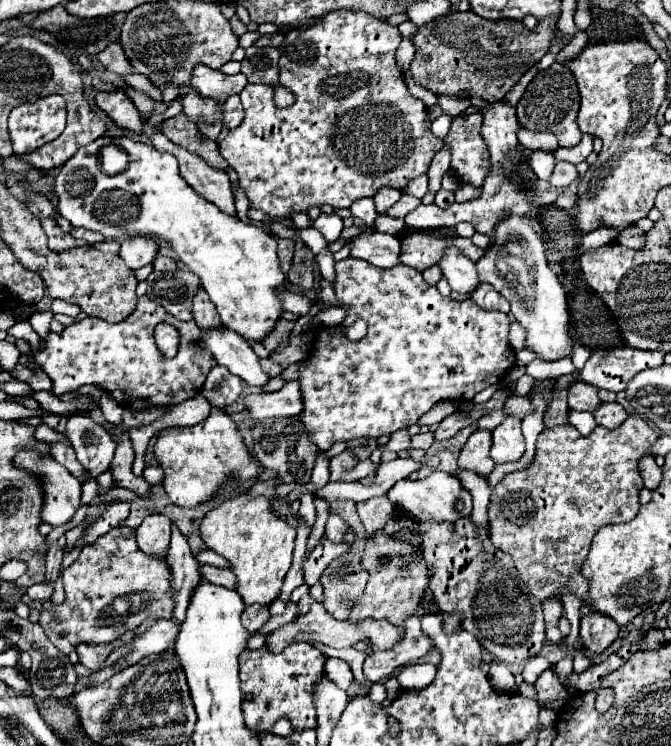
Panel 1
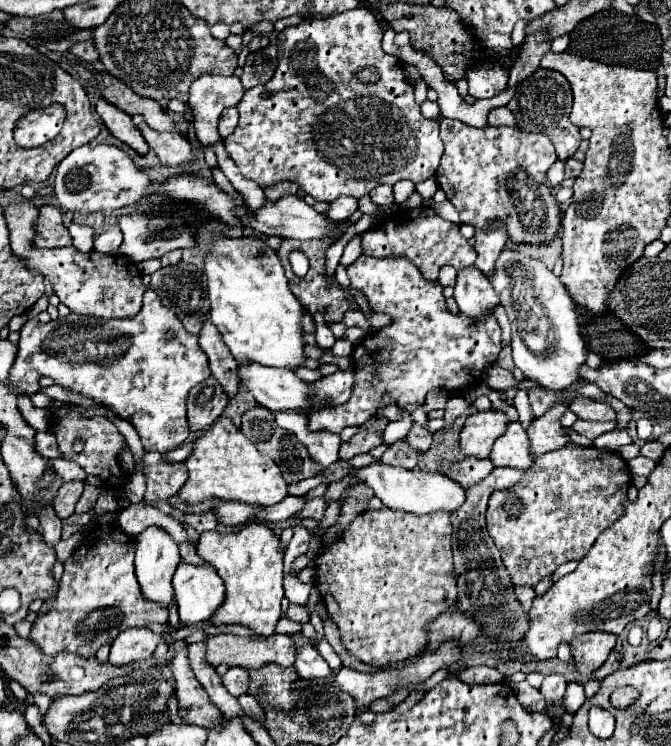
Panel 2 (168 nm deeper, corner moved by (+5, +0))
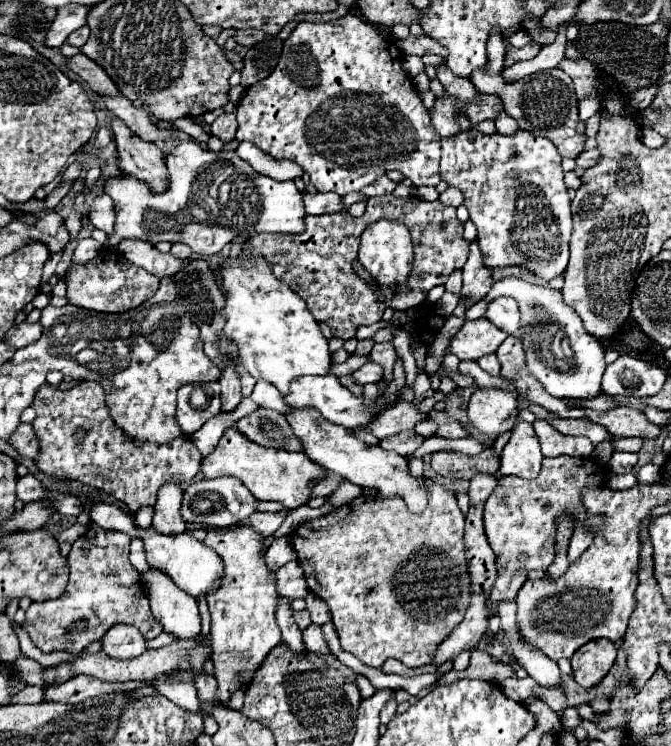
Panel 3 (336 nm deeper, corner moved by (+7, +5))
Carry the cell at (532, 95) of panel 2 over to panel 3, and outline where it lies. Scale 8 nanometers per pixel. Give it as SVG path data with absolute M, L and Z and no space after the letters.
M493 33L493 37L489 37L487 42L488 62L484 67L477 68L471 73L471 83L481 93L499 95L505 103L505 113L511 115L513 119L517 119L521 129L525 129L533 135L551 139L563 157L577 159L583 151L587 135L585 135L585 123L579 119L577 95L573 89L571 77L565 71L561 71L559 67L553 67L553 69L537 71L537 73L525 77L523 81L505 83L502 77L505 49L503 33Z

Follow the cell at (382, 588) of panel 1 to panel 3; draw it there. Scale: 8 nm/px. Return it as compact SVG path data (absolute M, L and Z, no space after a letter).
M433 479L429 481L429 503L425 507L423 513L411 513L405 505L405 501L401 501L401 497L385 497L385 495L361 495L357 499L353 499L351 503L331 511L325 517L319 519L311 519L307 523L301 523L297 529L293 529L293 533L289 535L291 545L297 553L297 561L301 563L303 571L305 571L305 579L307 579L307 587L311 593L315 593L319 599L323 599L329 605L331 617L333 617L333 625L337 629L341 647L355 655L361 663L381 669L383 663L387 659L397 659L401 663L405 663L407 667L421 667L431 663L433 653L437 651L437 645L441 645L441 641L445 641L445 637L449 637L449 633L453 631L453 627L457 627L463 621L465 609L469 607L471 601L471 581L469 581L469 565L465 561L465 545L463 545L463 515L461 509L457 505L457 497L453 491L445 489L443 485L435 483Z

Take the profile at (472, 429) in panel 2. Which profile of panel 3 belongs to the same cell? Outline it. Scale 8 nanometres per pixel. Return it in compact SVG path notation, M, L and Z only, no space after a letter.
M477 389L469 399L471 423L489 437L513 429L519 415L517 393L507 389Z

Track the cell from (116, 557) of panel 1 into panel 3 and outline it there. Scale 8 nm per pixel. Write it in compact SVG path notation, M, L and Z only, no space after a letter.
M91 523L89 531L73 543L67 557L71 575L65 593L53 601L31 603L23 627L33 645L45 653L81 653L89 643L99 641L117 623L133 625L145 639L155 639L163 629L149 609L141 587L141 575L129 563L131 537L121 531L105 531Z

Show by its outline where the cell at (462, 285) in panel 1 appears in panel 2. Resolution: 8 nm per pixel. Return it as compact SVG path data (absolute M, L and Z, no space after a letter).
M467 266L463 270L457 270L455 302L463 314L481 316L485 312L493 312L493 308L499 304L499 298L491 288L487 276L479 274L475 266Z

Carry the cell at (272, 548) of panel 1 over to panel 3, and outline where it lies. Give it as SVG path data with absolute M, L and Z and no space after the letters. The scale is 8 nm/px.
M235 527L235 529L209 529L203 541L207 547L215 549L215 553L223 561L223 575L221 585L209 593L207 603L211 611L211 639L213 639L213 677L217 679L217 693L215 701L221 705L229 705L235 691L245 691L253 679L253 673L261 667L267 653L281 643L281 631L275 623L275 605L277 605L277 591L275 591L275 573L269 573L265 565L263 551L263 537L257 535L251 527Z

